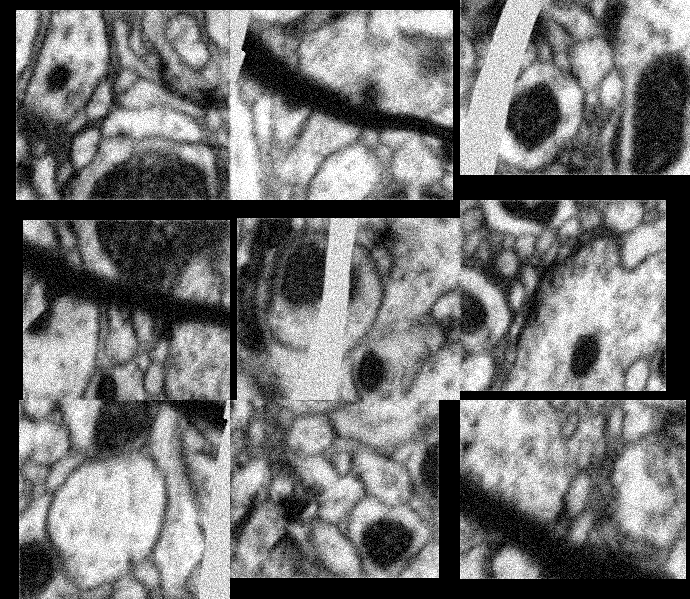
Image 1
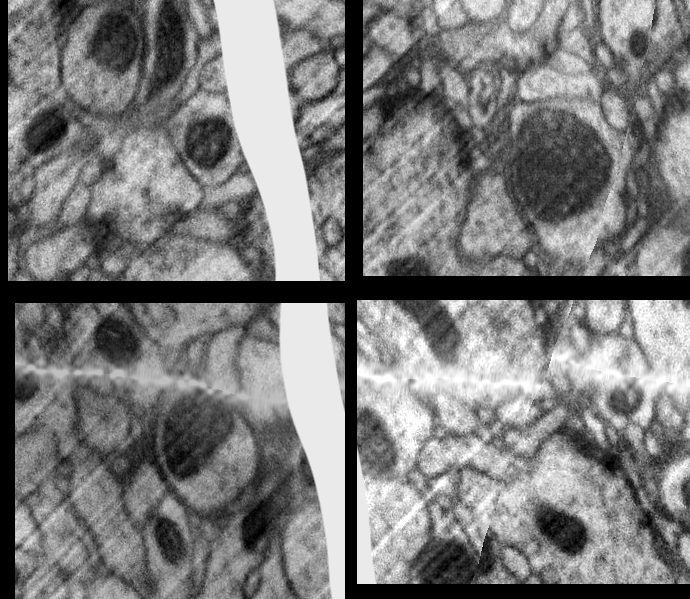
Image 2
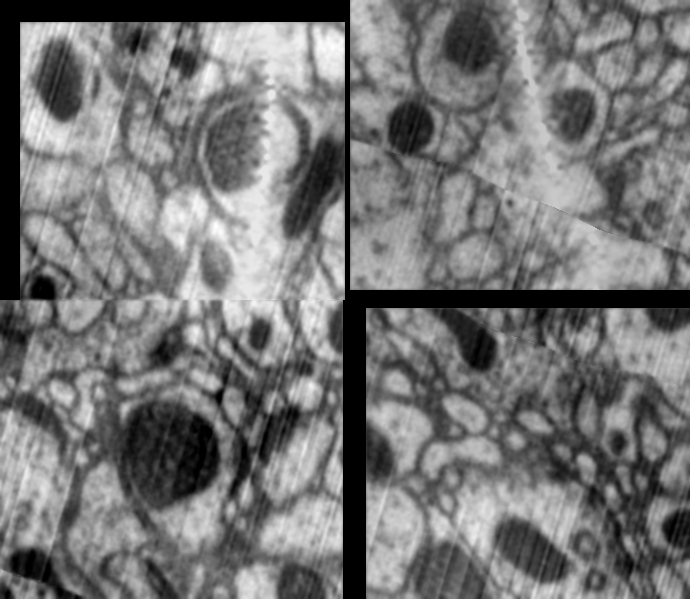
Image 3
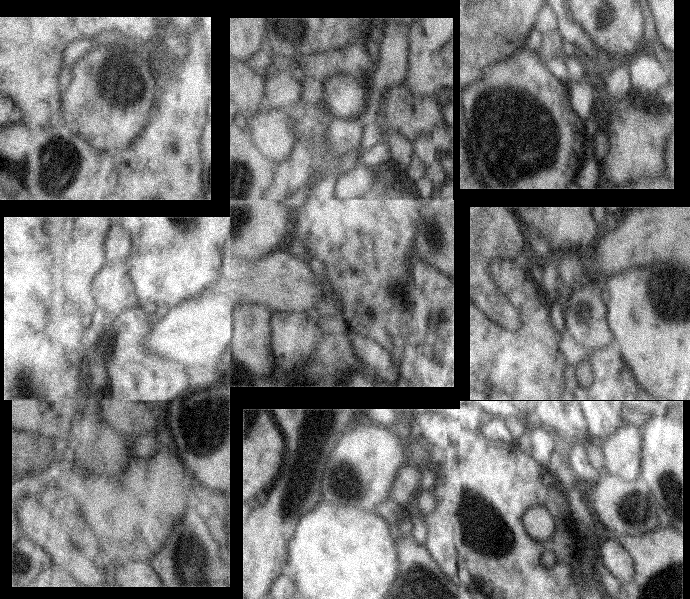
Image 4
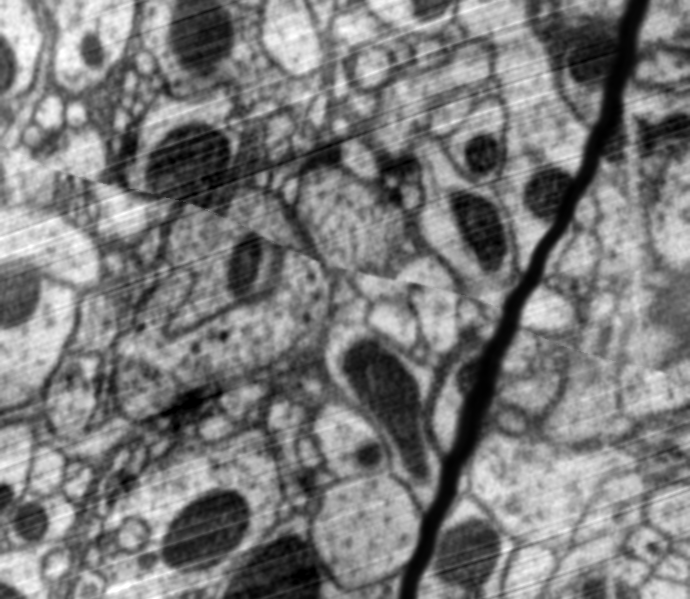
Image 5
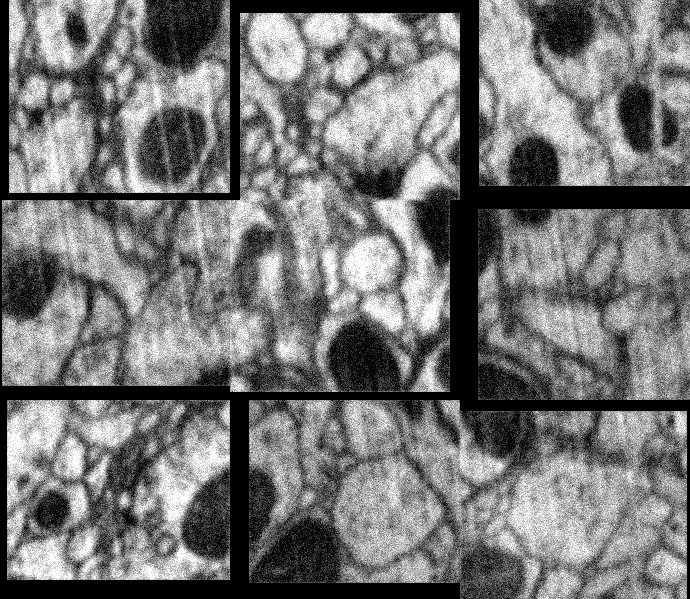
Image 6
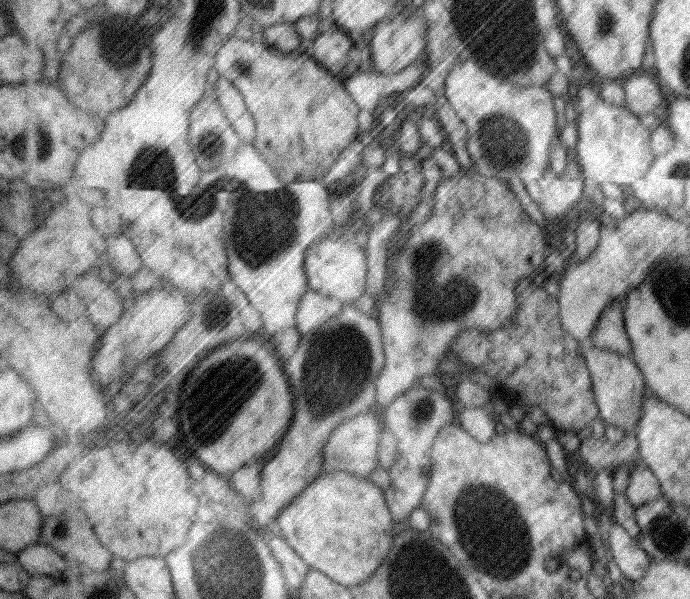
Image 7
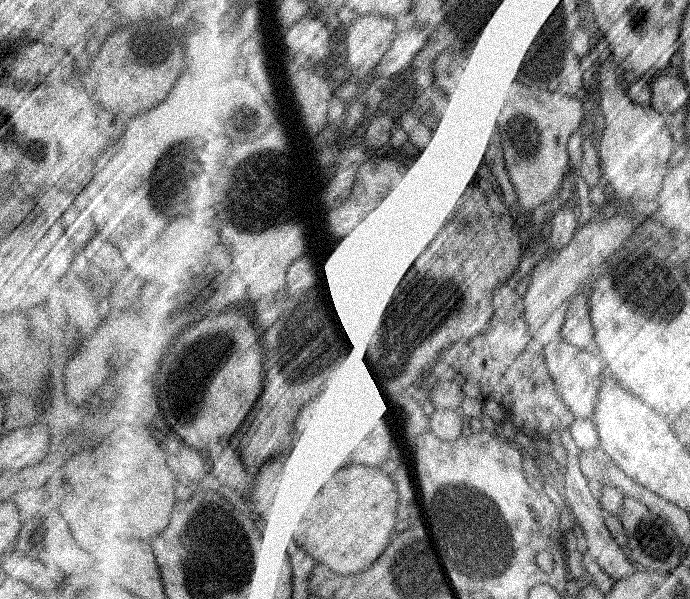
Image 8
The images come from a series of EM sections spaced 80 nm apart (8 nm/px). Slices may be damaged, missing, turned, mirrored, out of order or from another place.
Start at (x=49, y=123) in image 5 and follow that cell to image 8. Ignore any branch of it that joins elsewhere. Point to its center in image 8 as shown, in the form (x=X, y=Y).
(x=670, y=95)

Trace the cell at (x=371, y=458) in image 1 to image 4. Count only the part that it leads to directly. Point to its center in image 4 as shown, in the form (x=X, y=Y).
(x=274, y=132)

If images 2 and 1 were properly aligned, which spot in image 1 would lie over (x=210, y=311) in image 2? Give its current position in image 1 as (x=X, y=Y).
(x=627, y=514)

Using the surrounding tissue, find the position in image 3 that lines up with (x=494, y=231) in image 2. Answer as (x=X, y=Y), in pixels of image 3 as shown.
(x=108, y=528)

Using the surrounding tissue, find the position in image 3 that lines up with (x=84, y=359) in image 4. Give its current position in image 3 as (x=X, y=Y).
(x=116, y=61)

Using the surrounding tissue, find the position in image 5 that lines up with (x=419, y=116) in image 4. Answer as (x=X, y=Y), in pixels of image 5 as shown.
(x=296, y=89)

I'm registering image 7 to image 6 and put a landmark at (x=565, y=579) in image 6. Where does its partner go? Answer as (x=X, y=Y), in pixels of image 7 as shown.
(x=141, y=569)

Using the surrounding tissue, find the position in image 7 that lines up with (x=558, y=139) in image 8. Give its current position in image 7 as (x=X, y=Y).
(x=535, y=135)

